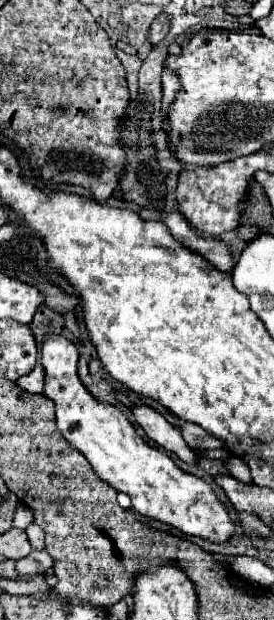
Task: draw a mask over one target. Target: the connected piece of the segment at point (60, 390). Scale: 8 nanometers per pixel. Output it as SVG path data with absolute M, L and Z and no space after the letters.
M56 333L46 335L40 357L46 371L44 395L56 405L58 431L88 459L94 473L102 481L116 491L130 495L132 507L140 515L168 523L182 533L214 543L228 541L234 535L234 523L214 495L212 487L204 479L182 471L168 453L142 439L126 413L122 413L118 407L94 399L78 377L78 357L78 349L72 341Z

